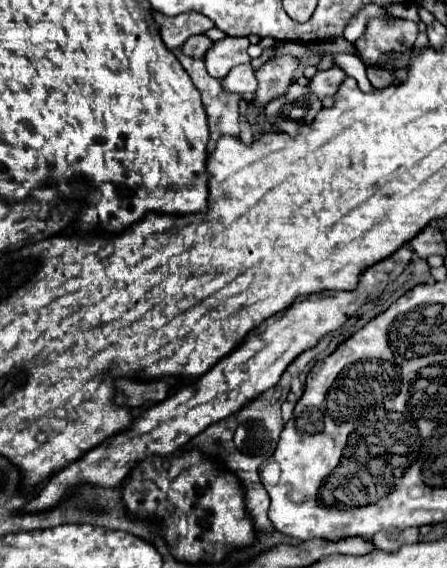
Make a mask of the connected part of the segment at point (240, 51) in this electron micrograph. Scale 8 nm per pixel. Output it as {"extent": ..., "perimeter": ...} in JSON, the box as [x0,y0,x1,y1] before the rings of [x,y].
{"extent":[205,37,251,79],"perimeter":[[[225,37],[217,43],[213,43],[213,47],[205,55],[207,71],[213,77],[223,79],[233,67],[251,61],[247,47],[249,47],[247,37]]]}

